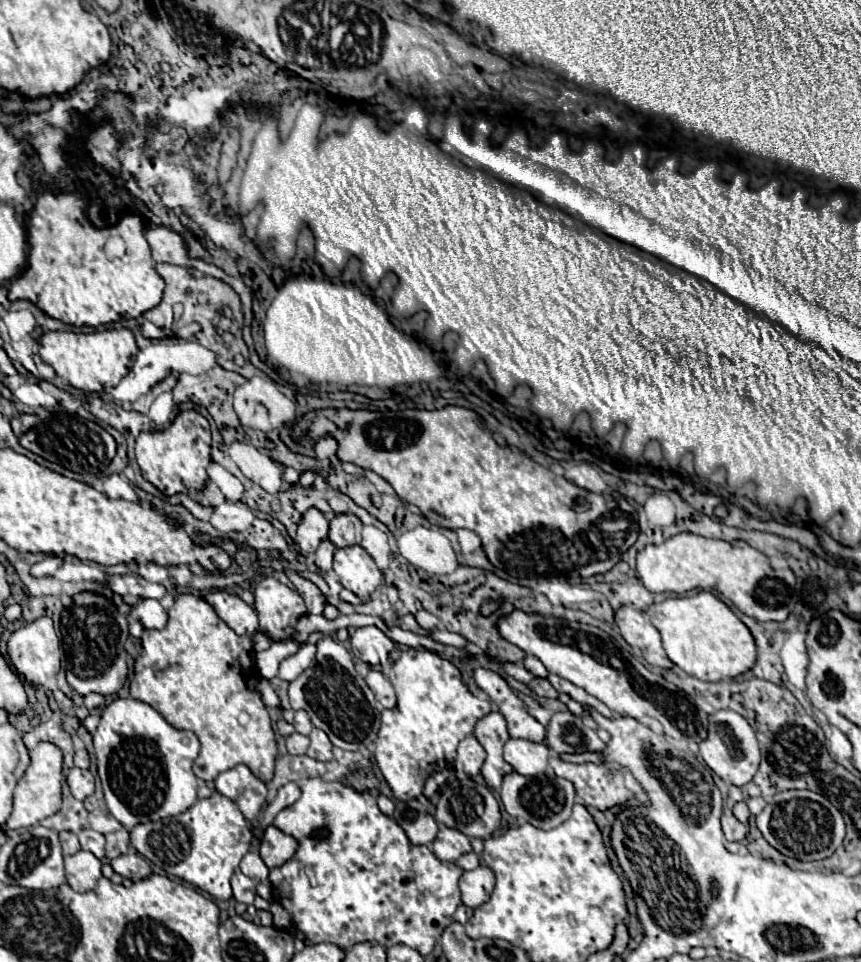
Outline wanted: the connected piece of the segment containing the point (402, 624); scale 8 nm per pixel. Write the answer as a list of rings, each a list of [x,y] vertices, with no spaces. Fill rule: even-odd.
[[[405,615],[405,617],[399,617],[395,623],[393,623],[395,627],[399,627],[399,629],[405,629],[405,631],[413,631],[413,633],[419,633],[419,635],[427,635],[429,631],[427,629],[421,629],[419,625],[417,625],[417,621],[415,621],[415,617],[413,615]]]

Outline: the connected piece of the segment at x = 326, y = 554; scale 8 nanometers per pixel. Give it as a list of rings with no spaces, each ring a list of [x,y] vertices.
[[[325,539],[325,541],[319,545],[317,553],[315,553],[315,565],[317,565],[321,571],[331,571],[333,553],[335,553],[335,545],[333,545],[329,539]]]

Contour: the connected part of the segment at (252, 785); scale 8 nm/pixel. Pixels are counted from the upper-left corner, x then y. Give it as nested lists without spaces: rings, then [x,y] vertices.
[[[237,765],[221,773],[215,779],[215,791],[229,797],[247,821],[253,821],[259,815],[267,797],[265,783],[255,779],[245,765]]]

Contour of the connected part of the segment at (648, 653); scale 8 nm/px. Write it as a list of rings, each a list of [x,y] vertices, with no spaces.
[[[621,607],[615,613],[615,623],[623,635],[623,639],[651,665],[673,669],[675,665],[667,657],[659,631],[651,625],[647,613],[631,611],[631,607]]]

